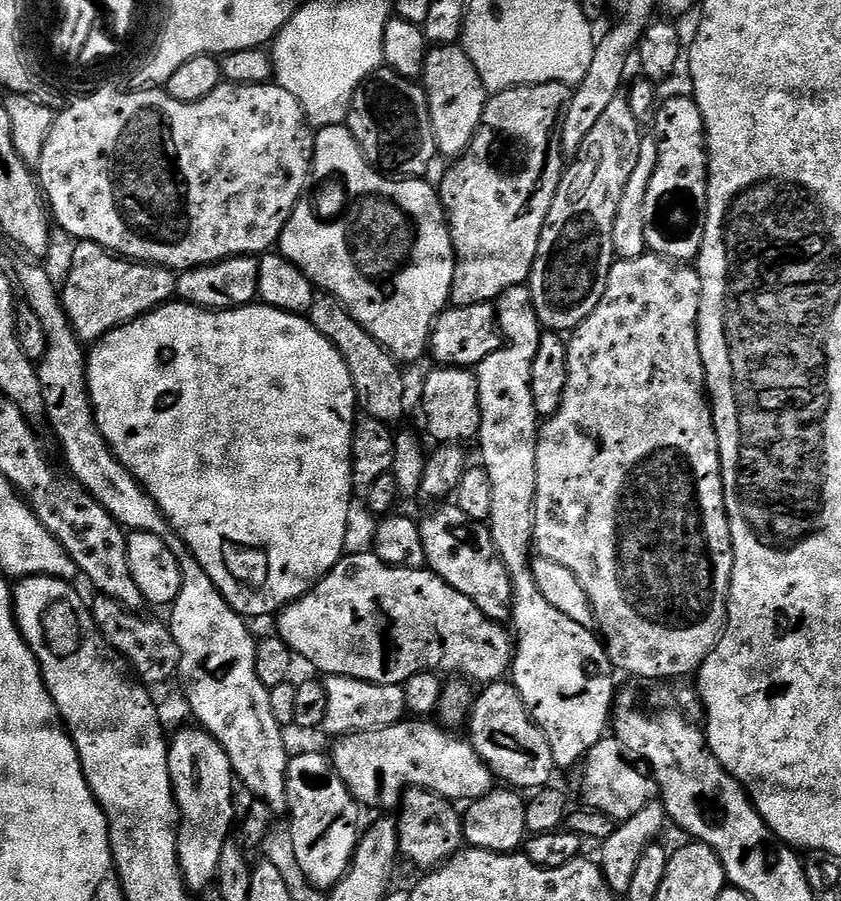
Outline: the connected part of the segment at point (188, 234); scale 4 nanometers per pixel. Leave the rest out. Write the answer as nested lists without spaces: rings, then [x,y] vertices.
[[[221,82],[213,92],[206,94],[206,98],[202,98],[198,102],[178,102],[174,98],[170,98],[167,91],[161,90],[160,88],[127,91],[128,92],[126,92],[126,90],[116,90],[116,104],[120,104],[120,108],[116,108],[116,112],[104,112],[104,96],[84,94],[81,100],[74,101],[61,116],[59,113],[59,115],[53,119],[52,129],[46,138],[46,146],[42,146],[42,154],[38,161],[38,183],[47,207],[50,209],[50,216],[54,221],[55,227],[57,229],[60,227],[66,235],[73,236],[73,241],[79,242],[85,240],[86,242],[94,242],[98,246],[102,246],[106,251],[114,252],[116,255],[122,256],[126,260],[139,260],[142,264],[161,264],[163,268],[173,270],[201,268],[202,266],[213,264],[219,260],[225,260],[231,256],[259,257],[261,254],[275,249],[280,243],[280,235],[286,226],[286,222],[290,218],[290,214],[294,210],[294,206],[299,202],[300,197],[304,195],[306,189],[309,187],[310,177],[312,175],[312,141],[314,139],[314,132],[308,123],[308,119],[304,117],[302,106],[298,106],[298,98],[294,98],[294,94],[290,94],[290,90],[282,90],[282,86],[278,86],[275,82],[269,82],[267,84],[229,84],[227,82]]]

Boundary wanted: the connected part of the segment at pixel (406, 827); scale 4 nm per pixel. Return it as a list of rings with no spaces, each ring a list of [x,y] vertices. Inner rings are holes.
[[[407,788],[401,796],[398,805],[398,813],[395,817],[396,829],[398,830],[398,842],[400,843],[400,856],[408,859],[416,868],[420,870],[431,870],[440,867],[447,862],[454,853],[461,851],[465,847],[464,822],[461,813],[456,812],[457,805],[453,801],[446,800],[436,792],[429,792],[426,788]]]

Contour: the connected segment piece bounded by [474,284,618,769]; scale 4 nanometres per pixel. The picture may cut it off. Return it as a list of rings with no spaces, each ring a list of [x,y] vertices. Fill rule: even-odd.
[[[523,284],[514,286],[510,290],[506,290],[500,296],[500,299],[495,301],[496,309],[496,324],[500,327],[500,334],[504,345],[500,347],[494,354],[490,354],[483,360],[481,364],[476,365],[474,371],[476,381],[478,382],[478,398],[480,399],[480,413],[482,414],[482,422],[480,423],[480,435],[478,437],[478,445],[480,444],[480,456],[482,459],[482,467],[486,470],[486,474],[490,478],[490,491],[492,491],[492,504],[490,505],[490,518],[487,520],[488,533],[492,535],[492,541],[496,547],[496,553],[502,558],[502,566],[506,566],[506,574],[510,576],[510,590],[512,591],[512,619],[510,621],[511,631],[514,633],[514,655],[512,658],[512,666],[510,669],[510,682],[518,690],[518,694],[522,698],[522,702],[526,706],[526,710],[532,716],[532,721],[540,727],[542,734],[546,738],[546,742],[550,742],[550,754],[552,755],[552,763],[557,769],[572,768],[581,763],[588,751],[598,743],[599,740],[609,731],[610,717],[614,712],[614,697],[617,695],[618,687],[612,681],[614,677],[614,669],[610,658],[608,657],[608,649],[602,643],[601,637],[595,631],[586,626],[579,625],[574,622],[574,619],[566,617],[557,607],[550,606],[546,599],[542,598],[541,591],[538,590],[538,585],[534,582],[532,574],[532,562],[534,559],[534,541],[532,534],[534,532],[534,494],[536,493],[536,438],[538,435],[538,417],[534,410],[534,394],[530,390],[530,366],[534,366],[534,354],[538,354],[538,342],[540,341],[541,326],[538,322],[538,314],[534,310],[534,302],[532,301],[532,291]]]

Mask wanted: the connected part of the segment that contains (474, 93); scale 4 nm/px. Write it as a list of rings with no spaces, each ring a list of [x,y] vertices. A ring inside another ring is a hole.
[[[442,44],[429,47],[424,59],[422,77],[424,93],[428,95],[430,126],[434,130],[436,151],[441,157],[459,158],[470,146],[474,134],[480,129],[484,107],[490,95],[484,87],[474,62],[464,53],[463,47],[456,44]]]

